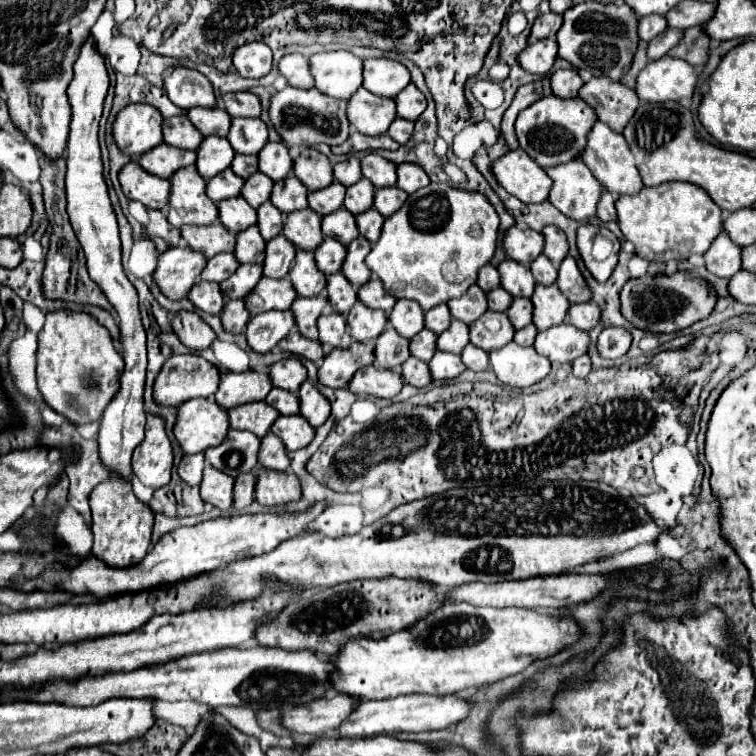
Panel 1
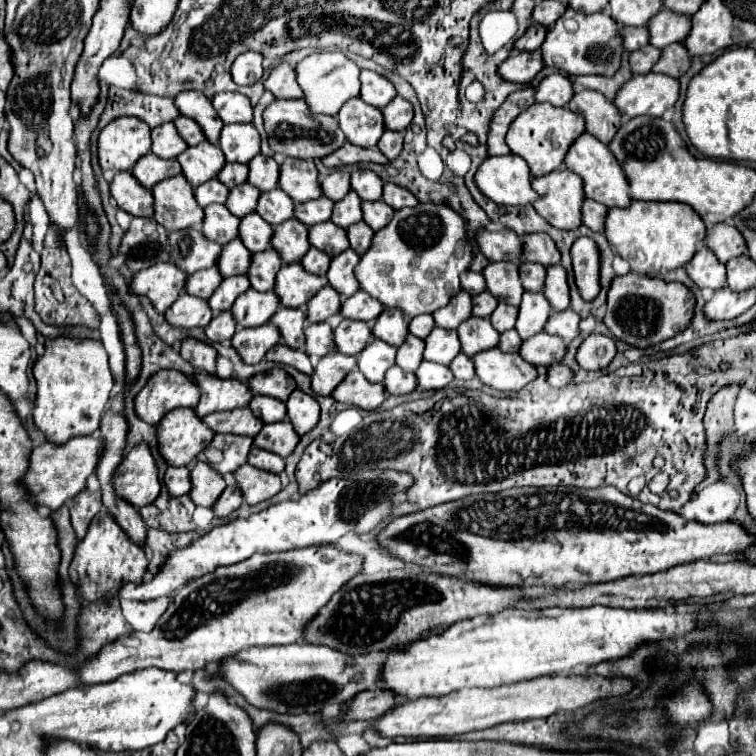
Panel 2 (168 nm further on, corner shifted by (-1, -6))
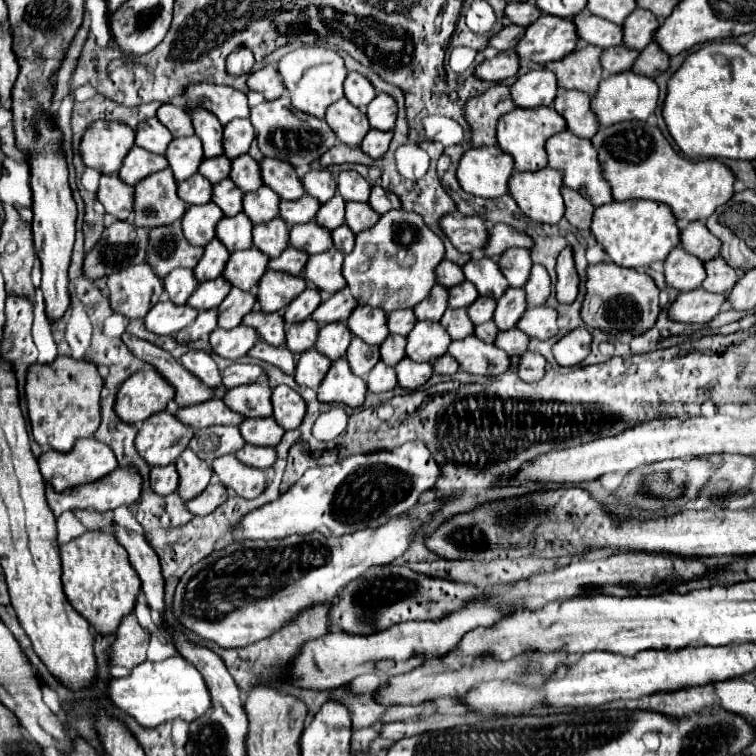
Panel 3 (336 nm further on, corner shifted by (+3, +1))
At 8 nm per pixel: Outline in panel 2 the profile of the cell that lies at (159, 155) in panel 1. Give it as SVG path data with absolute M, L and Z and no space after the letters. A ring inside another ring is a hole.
M146 154L142 156L132 174L136 176L136 180L146 186L146 188L152 188L156 186L158 182L166 180L166 178L172 178L172 176L178 176L182 172L182 166L178 166L178 160L164 160L164 158L158 158L156 154Z

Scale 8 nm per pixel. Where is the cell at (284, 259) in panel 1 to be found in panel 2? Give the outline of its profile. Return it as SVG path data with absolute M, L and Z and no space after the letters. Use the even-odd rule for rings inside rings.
M268 248L264 252L258 252L252 256L252 266L248 270L248 278L254 290L268 292L274 288L274 278L282 266L282 258L278 258L278 252L274 248Z

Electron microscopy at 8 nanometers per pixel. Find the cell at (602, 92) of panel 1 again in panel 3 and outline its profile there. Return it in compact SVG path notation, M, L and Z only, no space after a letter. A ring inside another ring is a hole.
M560 91L554 99L554 109L564 117L566 129L578 137L592 139L598 123L590 109L590 97L582 91Z

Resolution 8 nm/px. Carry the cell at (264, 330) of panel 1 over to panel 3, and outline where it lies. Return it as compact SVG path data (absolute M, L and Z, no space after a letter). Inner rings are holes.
M236 327L236 329L214 329L210 333L210 347L216 355L224 357L224 359L240 359L244 357L254 343L258 341L258 335L252 327Z

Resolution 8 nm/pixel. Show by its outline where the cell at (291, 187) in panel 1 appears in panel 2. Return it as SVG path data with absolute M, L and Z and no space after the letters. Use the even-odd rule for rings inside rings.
M276 188L260 196L256 212L272 226L278 226L294 216L294 200L290 200L282 188Z

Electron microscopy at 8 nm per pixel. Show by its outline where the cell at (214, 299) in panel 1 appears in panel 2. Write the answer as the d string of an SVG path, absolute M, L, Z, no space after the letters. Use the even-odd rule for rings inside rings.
M180 294L180 298L168 308L164 314L166 320L174 326L192 328L192 326L208 326L212 320L212 312L206 300L194 298L190 294Z

